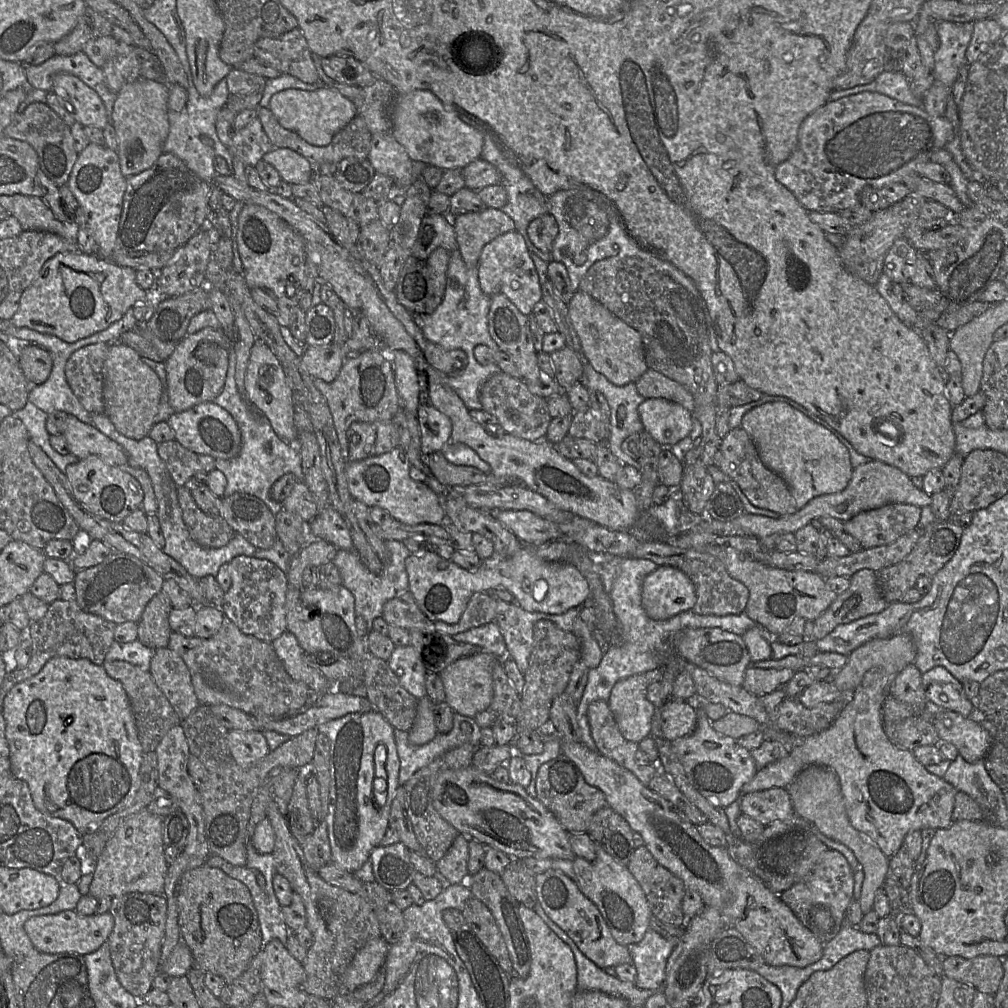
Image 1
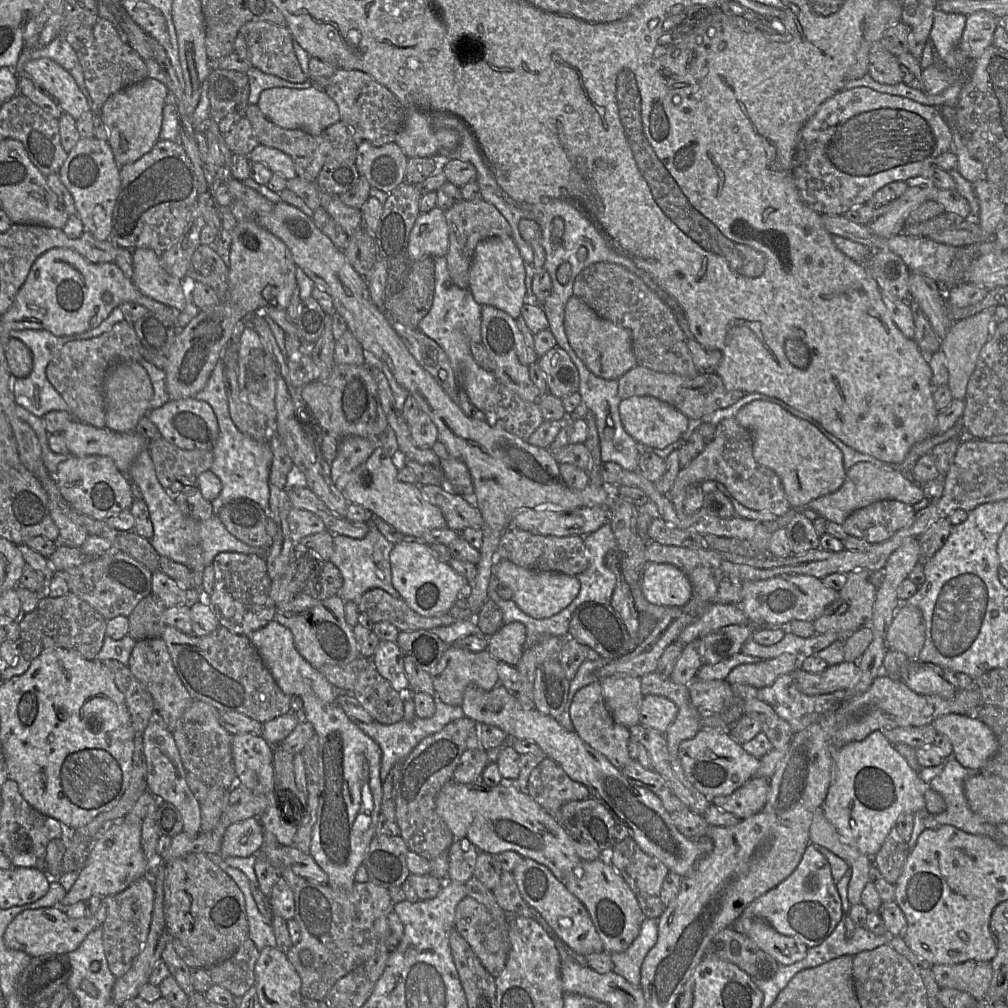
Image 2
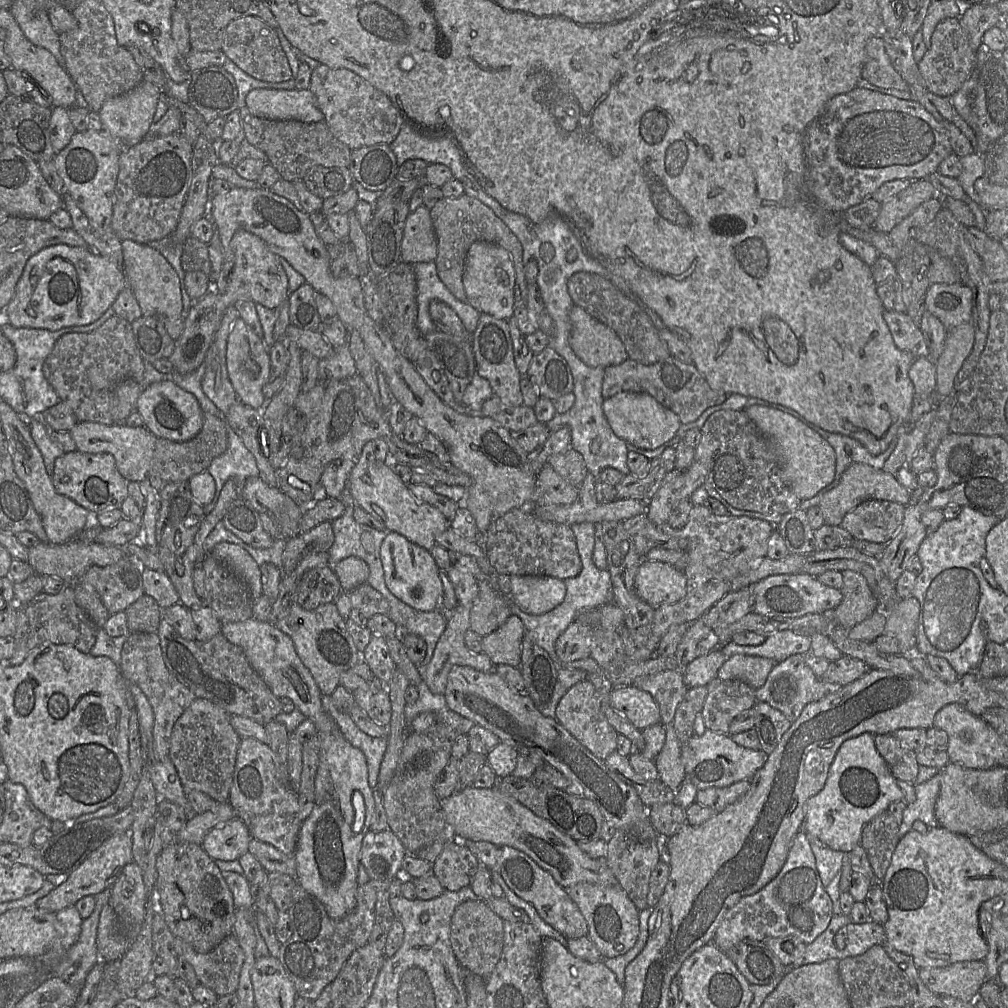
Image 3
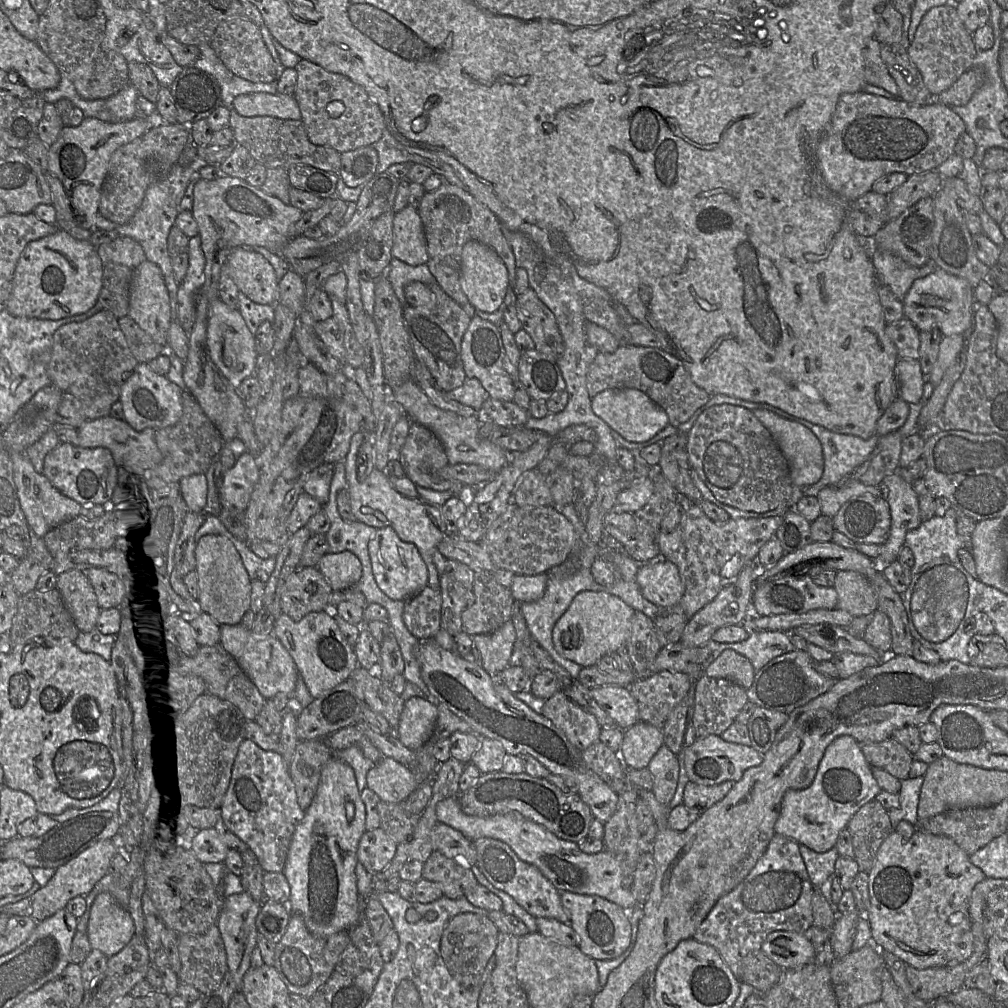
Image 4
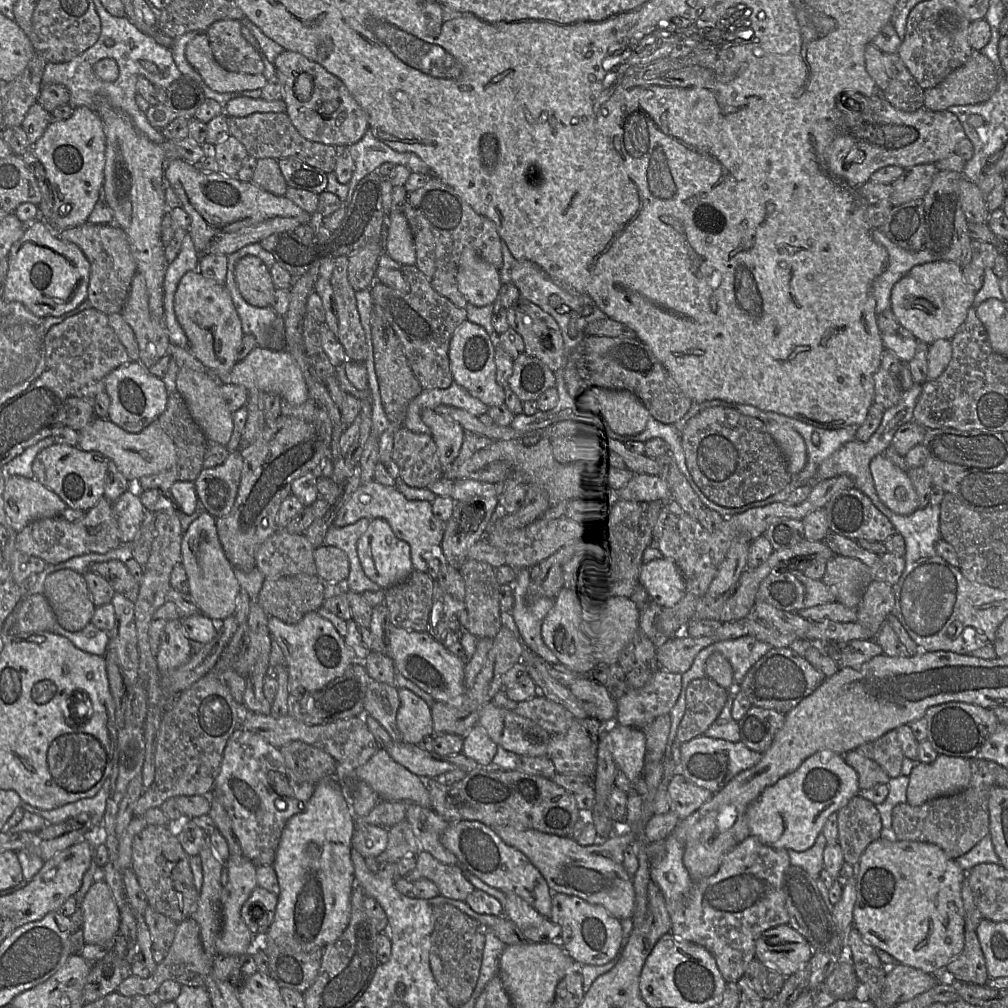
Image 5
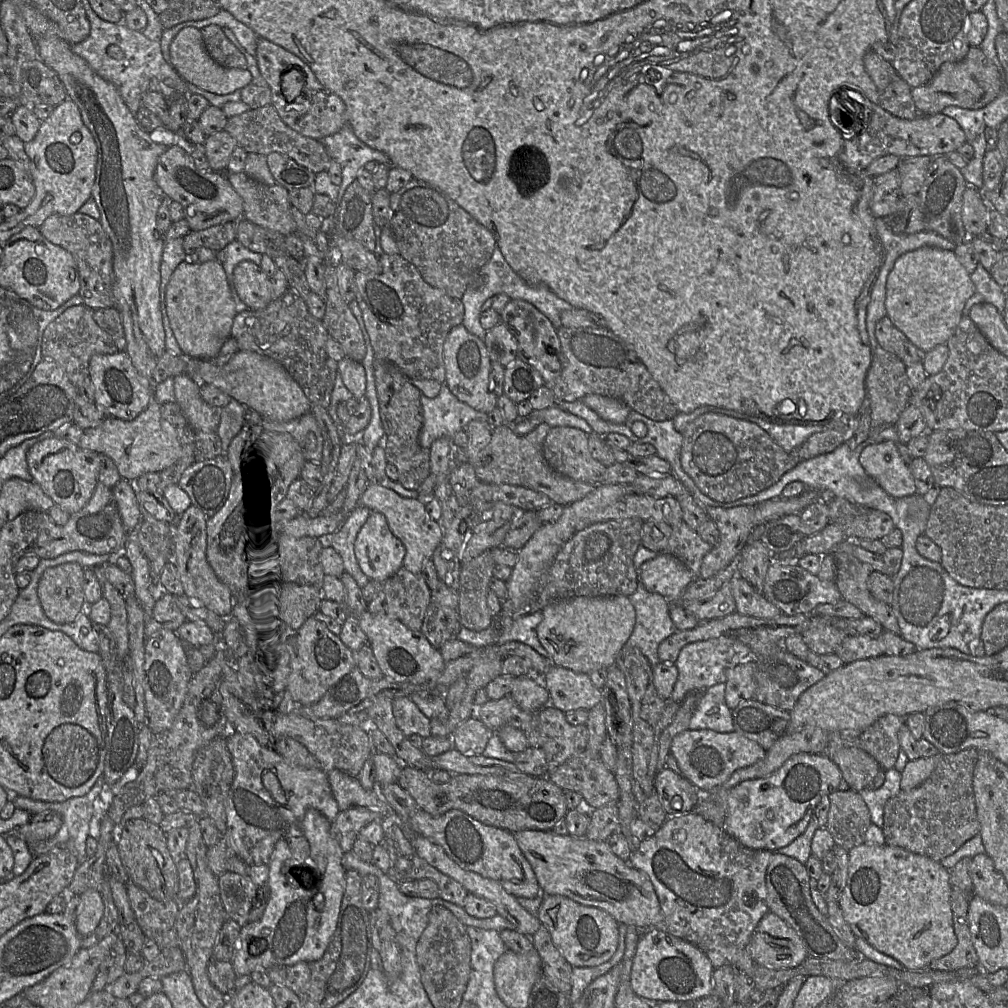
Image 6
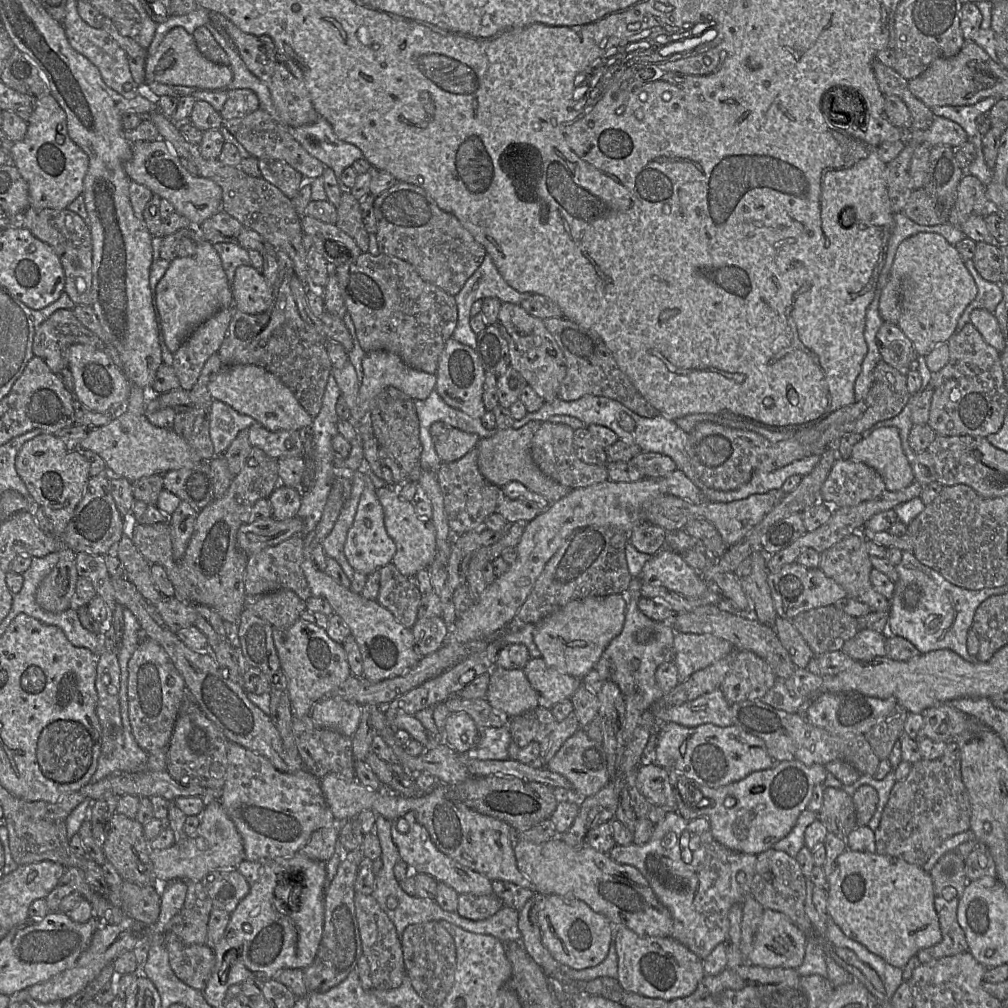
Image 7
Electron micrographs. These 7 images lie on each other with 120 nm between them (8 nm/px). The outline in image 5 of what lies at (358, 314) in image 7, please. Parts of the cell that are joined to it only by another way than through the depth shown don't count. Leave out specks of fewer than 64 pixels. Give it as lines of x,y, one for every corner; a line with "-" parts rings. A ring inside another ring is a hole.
402,265
399,270
409,284
409,292
402,293
376,281
369,289
374,305
373,310
396,333
411,370
422,388
428,390
447,389
454,383
449,360
450,341
455,330
464,321
467,321
466,309
457,307
446,297
437,293
416,265

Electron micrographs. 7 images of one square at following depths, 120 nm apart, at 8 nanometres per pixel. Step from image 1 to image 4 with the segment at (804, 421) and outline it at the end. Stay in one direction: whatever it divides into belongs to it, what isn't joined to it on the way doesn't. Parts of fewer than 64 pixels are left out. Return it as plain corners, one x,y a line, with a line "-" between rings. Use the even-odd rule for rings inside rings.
765,409
751,410
756,418
768,429
785,455
793,483
798,486
812,485
818,482
824,471
823,448
817,436
804,425
787,420

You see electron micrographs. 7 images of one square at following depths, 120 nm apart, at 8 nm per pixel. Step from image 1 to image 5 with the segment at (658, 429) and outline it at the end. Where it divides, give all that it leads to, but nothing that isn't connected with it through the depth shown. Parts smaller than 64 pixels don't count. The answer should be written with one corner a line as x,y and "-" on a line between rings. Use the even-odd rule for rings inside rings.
629,391
594,392
579,401
579,405
620,436
639,434
652,417
641,400

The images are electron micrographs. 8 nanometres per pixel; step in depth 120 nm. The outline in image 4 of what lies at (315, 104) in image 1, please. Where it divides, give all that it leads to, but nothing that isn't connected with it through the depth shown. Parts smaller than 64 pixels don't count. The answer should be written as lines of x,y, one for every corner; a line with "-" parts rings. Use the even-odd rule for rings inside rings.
265,92
242,94
233,100
232,108
245,117
271,116
301,120
301,112
293,95

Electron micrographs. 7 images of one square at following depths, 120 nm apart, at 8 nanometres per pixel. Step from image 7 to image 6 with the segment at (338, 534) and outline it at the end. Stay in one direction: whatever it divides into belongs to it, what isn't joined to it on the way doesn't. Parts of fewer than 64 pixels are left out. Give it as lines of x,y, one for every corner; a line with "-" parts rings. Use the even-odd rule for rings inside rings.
357,505
345,518
341,526
333,533
318,538
322,547
331,546
341,556
344,570
359,587
365,586
371,579
363,573
354,553
354,542
361,527
371,511
365,506

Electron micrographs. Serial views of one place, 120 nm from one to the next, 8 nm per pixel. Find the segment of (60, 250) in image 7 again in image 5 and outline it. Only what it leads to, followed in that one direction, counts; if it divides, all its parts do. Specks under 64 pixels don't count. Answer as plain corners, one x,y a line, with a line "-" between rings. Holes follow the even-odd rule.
86,222
82,225
56,231
62,240
79,246
90,263
90,276
87,300
92,308
110,315
121,313
127,300
130,285
137,266
131,254
130,242
127,234
115,223
94,224

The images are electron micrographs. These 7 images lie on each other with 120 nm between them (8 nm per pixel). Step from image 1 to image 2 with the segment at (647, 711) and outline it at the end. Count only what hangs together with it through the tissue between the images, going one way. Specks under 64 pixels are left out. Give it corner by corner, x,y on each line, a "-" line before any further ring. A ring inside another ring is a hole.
615,675
600,680
603,697
614,720
626,728
640,724
641,677

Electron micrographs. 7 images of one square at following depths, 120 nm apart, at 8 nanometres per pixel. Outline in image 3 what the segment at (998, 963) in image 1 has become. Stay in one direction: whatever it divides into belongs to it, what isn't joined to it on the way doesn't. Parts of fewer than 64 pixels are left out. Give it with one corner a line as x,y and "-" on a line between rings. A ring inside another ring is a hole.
976,960
957,962
947,967
920,968
919,977
941,997
952,996
964,1002
974,1002
987,980
987,965
985,960

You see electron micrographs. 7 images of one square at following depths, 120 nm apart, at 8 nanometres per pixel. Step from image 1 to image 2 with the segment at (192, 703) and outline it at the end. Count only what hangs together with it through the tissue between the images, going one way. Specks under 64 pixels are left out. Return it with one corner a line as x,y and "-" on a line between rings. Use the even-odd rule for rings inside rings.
159,637
137,640
127,666
151,694
156,712
163,718
167,728
173,731
179,717
194,699
192,699
179,678
163,639

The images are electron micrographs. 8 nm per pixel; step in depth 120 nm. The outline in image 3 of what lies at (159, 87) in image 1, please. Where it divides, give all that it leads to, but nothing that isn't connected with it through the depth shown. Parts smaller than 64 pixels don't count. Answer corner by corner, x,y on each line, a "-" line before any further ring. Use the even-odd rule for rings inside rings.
142,81
128,92
107,99
99,112
103,129
123,144
123,147
135,145
144,140
154,122
157,103
161,90
154,84

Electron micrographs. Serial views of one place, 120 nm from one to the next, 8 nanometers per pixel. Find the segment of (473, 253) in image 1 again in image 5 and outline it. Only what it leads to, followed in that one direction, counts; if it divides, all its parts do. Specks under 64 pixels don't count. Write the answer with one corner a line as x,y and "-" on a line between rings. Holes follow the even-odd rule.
431,177
421,188
408,193
401,211
413,235
416,267
437,293
457,307
466,309
468,302
460,292
457,282
461,254
465,249
473,249
483,260
500,269
503,261
502,238
495,224
476,213
452,187
435,177

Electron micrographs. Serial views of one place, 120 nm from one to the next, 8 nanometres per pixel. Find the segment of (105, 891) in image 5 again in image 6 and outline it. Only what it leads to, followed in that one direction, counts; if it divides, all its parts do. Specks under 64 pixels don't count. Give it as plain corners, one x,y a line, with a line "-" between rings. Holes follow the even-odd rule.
88,889
80,896
75,926
82,937
94,933
104,914
104,901
95,889

